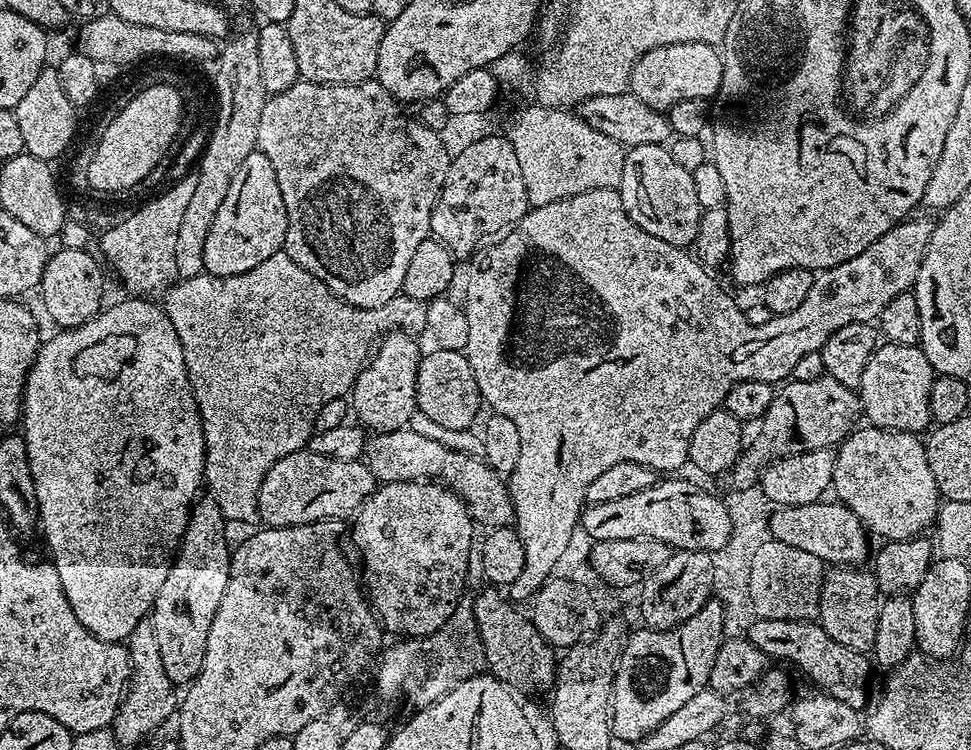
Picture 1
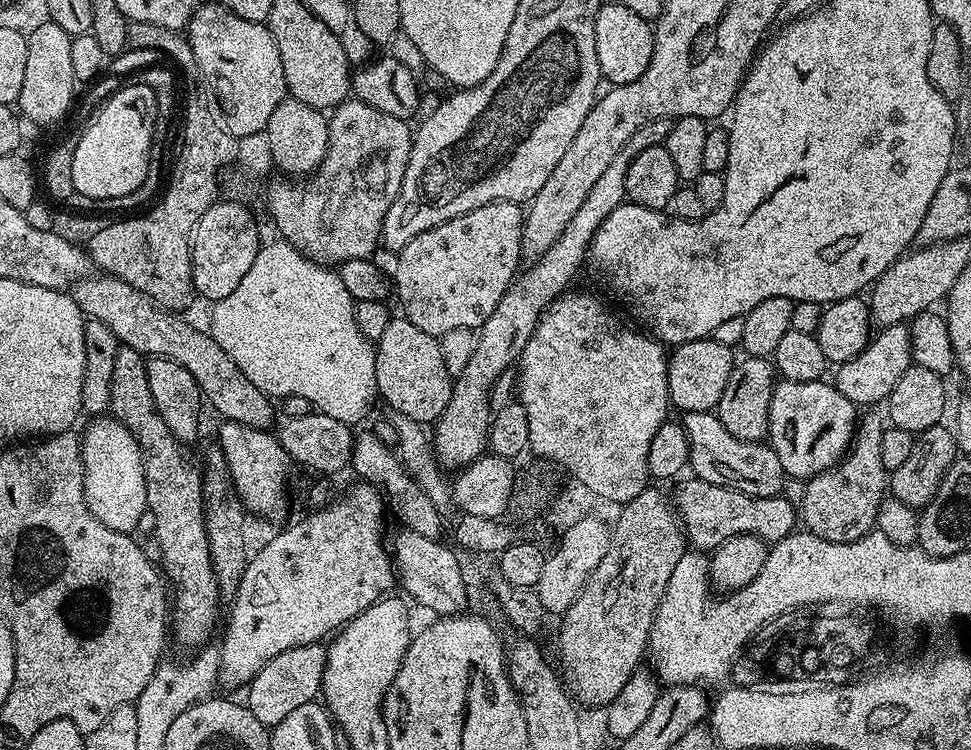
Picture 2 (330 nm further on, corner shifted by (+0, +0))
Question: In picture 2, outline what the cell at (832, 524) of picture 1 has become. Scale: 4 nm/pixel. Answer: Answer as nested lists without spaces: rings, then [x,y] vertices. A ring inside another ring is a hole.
[[[715,411],[683,413],[682,423],[690,442],[688,463],[697,480],[714,482],[714,486],[726,486],[754,498],[770,498],[781,495],[786,488],[786,477],[778,454],[771,443],[734,438],[717,418]]]

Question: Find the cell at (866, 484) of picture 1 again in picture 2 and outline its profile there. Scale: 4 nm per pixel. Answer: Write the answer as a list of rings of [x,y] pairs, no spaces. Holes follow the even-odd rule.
[[[821,378],[814,382],[790,382],[781,379],[770,398],[767,439],[772,445],[778,462],[782,462],[785,477],[793,480],[809,481],[826,470],[835,468],[848,455],[858,427],[858,408],[851,404],[846,394],[839,392],[835,383]]]

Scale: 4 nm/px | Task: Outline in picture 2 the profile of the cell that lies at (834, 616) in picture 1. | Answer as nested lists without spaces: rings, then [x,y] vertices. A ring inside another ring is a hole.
[[[876,410],[859,417],[856,438],[847,456],[835,468],[812,477],[804,485],[804,498],[798,504],[803,527],[826,542],[854,542],[873,531],[878,510],[886,498],[889,472],[882,466],[882,434],[886,420]]]

